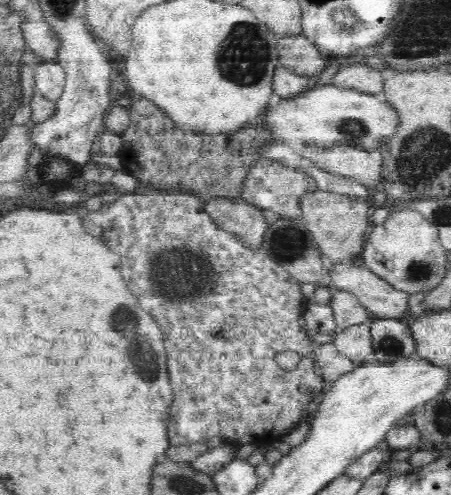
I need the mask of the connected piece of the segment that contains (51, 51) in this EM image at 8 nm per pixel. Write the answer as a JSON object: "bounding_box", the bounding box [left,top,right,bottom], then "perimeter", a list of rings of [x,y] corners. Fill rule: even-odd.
{"bounding_box":[21,19,61,61],"perimeter":[[[30,19],[21,25],[22,37],[25,39],[27,48],[39,56],[43,61],[56,59],[61,47],[61,42],[56,38],[52,26],[41,23],[39,19]]]}

